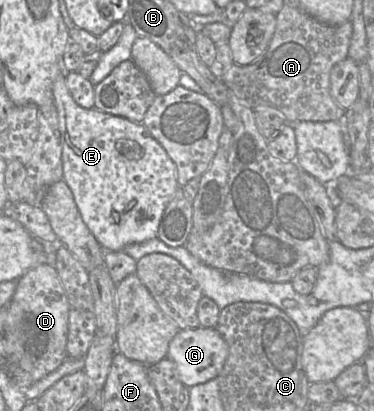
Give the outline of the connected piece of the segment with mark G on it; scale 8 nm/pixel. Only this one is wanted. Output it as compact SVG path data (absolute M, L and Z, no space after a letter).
M197 327L180 330L170 341L167 357L174 363L179 380L187 387L206 383L219 376L229 348L215 328Z

